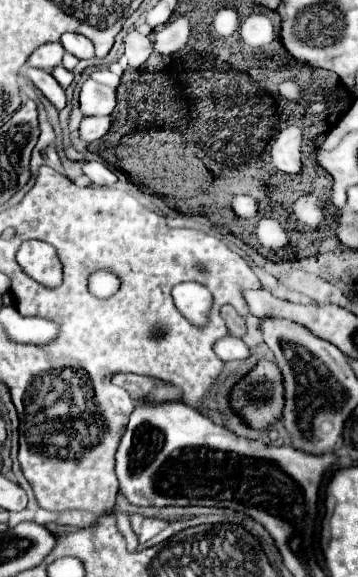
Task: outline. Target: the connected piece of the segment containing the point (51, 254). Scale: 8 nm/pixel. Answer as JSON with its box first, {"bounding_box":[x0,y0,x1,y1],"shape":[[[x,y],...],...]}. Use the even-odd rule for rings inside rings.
{"bounding_box":[17,240,62,286],"shape":[[[41,240],[23,242],[17,252],[17,262],[39,284],[59,286],[62,283],[62,264],[57,252]]]}

